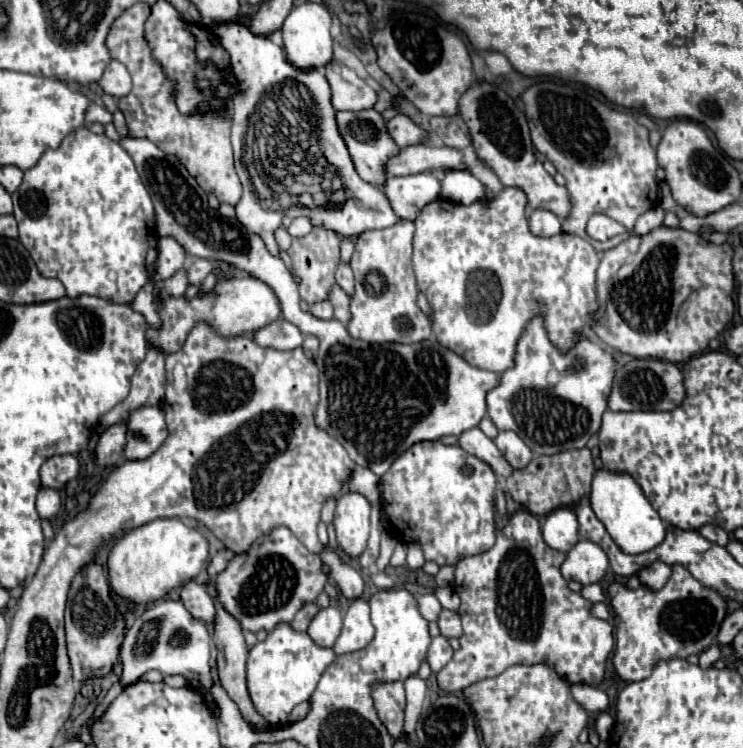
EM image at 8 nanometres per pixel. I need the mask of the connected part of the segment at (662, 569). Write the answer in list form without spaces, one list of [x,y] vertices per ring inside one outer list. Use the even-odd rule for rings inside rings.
[[[654,562],[648,568],[640,570],[638,578],[640,578],[642,586],[646,586],[650,590],[660,590],[668,582],[670,574],[672,574],[672,566],[670,564],[666,564],[666,562]]]

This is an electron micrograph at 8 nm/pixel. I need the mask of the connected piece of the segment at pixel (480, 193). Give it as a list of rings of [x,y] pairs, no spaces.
[[[444,172],[442,198],[468,206],[476,200],[484,200],[484,192],[484,184],[472,172]]]

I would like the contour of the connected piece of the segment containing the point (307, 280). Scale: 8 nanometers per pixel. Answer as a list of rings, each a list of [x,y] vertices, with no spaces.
[[[314,228],[308,236],[296,238],[292,242],[292,246],[288,250],[288,256],[292,260],[294,272],[302,280],[302,284],[300,284],[300,296],[302,296],[302,300],[306,304],[310,304],[310,306],[328,300],[328,294],[330,294],[332,286],[336,284],[334,272],[336,272],[336,266],[340,264],[340,238],[336,236],[336,232]]]

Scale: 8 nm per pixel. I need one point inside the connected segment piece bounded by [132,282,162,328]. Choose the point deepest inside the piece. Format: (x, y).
(143, 302)

